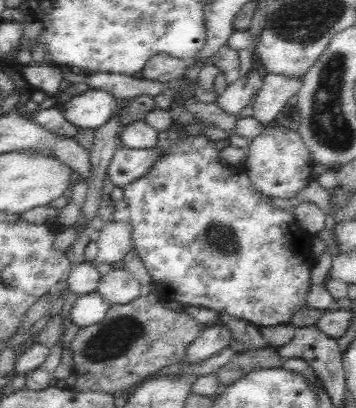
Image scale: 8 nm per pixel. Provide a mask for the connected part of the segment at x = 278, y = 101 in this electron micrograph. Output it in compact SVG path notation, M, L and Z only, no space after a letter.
M269 72L264 76L262 88L254 98L253 117L263 125L276 119L288 100L297 96L302 88L303 76L294 77Z

